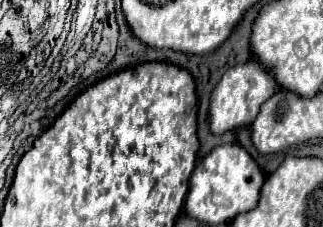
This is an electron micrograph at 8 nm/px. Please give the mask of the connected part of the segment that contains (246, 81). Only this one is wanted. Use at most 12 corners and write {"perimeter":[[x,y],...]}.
{"perimeter":[[257,61],[235,65],[211,91],[213,133],[247,127],[277,89]]}

